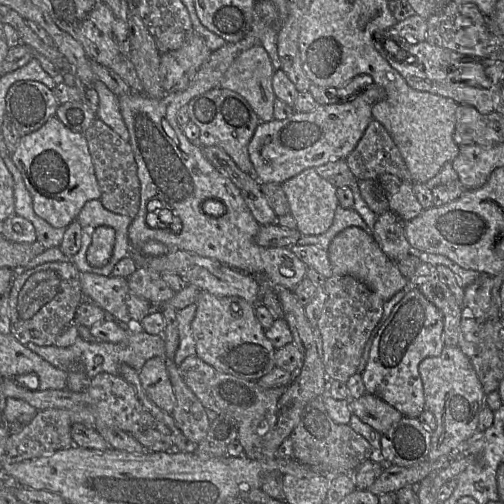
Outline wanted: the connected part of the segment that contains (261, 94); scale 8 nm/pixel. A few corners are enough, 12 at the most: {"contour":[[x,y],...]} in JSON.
{"contour":[[261,45],[242,52],[219,87],[274,120],[275,69]]}

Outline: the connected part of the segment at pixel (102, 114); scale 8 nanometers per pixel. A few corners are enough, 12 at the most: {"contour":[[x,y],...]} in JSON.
{"contour":[[98,79],[96,117],[124,141],[130,135],[121,114],[119,97]]}

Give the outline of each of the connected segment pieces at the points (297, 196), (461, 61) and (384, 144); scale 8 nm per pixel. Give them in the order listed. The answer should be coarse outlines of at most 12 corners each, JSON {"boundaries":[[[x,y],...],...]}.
{"boundaries":[[[306,169],[281,184],[302,235],[329,229],[336,187]],[[393,27],[374,45],[413,89],[496,111],[478,59]],[[374,119],[345,160],[358,181],[411,181],[391,135]]]}

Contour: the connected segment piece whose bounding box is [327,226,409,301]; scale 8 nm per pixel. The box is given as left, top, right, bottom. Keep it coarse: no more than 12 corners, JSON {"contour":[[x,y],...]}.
{"contour":[[339,232],[327,249],[334,275],[383,300],[409,285],[373,235]]}

